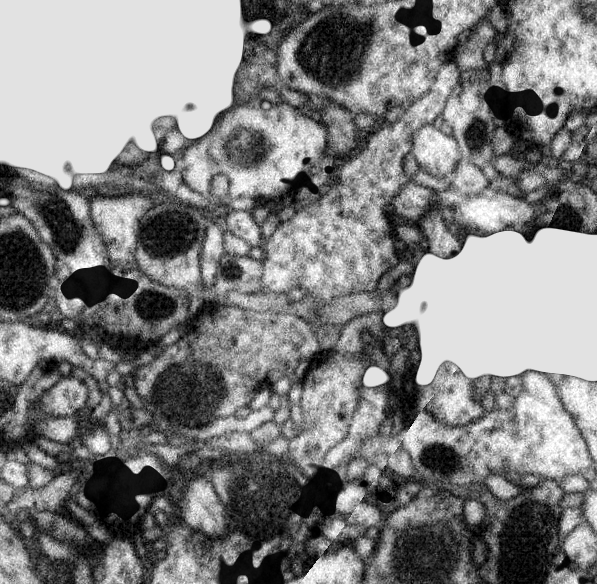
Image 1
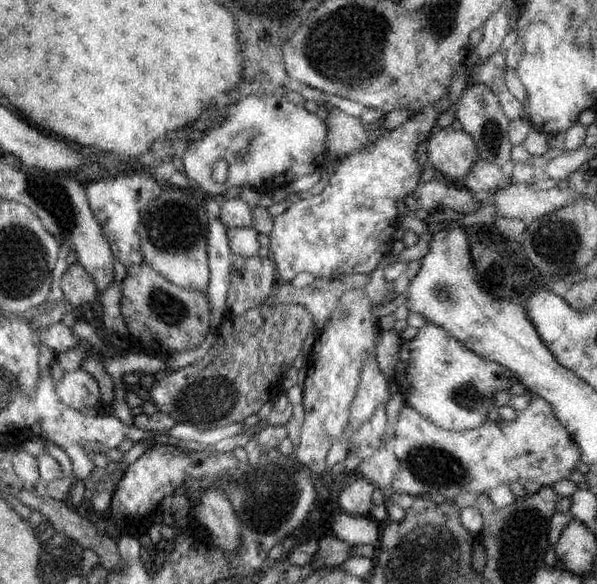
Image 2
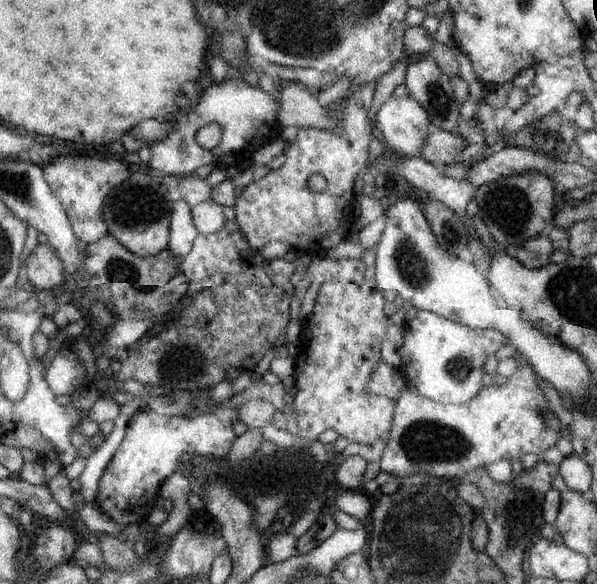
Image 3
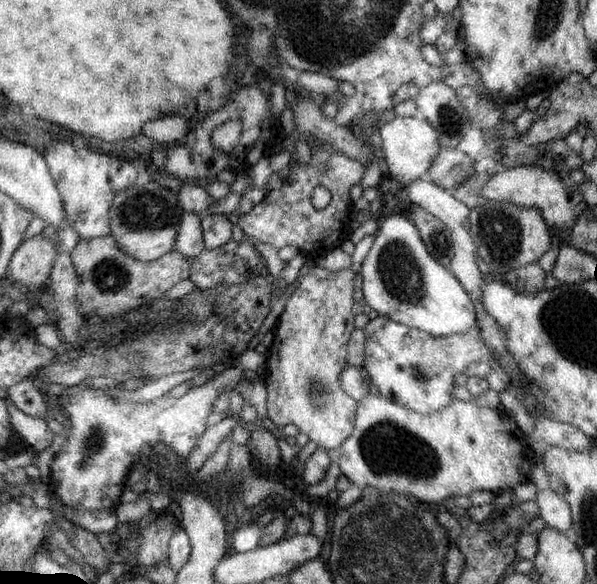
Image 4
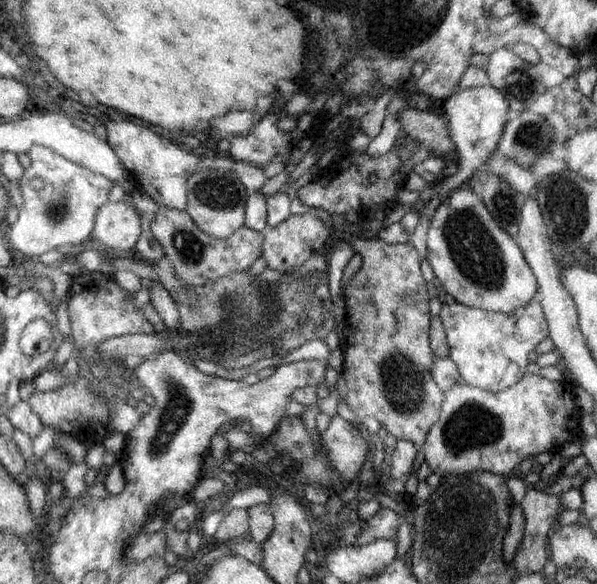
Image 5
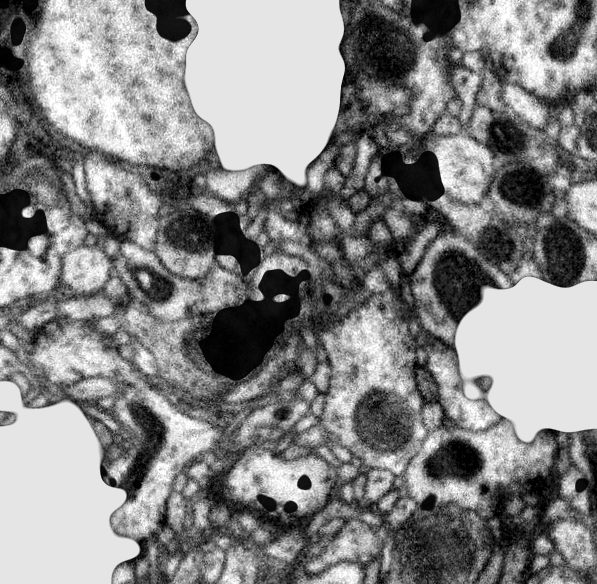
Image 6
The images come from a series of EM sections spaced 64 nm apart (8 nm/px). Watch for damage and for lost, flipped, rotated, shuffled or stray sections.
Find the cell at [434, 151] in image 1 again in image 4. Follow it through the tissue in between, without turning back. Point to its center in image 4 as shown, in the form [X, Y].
[409, 145]

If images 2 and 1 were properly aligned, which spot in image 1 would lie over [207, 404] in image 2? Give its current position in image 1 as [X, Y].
[189, 393]

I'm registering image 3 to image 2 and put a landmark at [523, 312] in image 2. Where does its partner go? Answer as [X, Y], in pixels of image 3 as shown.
[475, 271]

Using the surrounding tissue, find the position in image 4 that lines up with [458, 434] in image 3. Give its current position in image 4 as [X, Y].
[421, 449]

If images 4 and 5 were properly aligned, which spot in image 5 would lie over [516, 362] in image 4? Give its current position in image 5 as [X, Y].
[577, 334]

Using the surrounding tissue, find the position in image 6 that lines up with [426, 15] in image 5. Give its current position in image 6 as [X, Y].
[398, 59]

